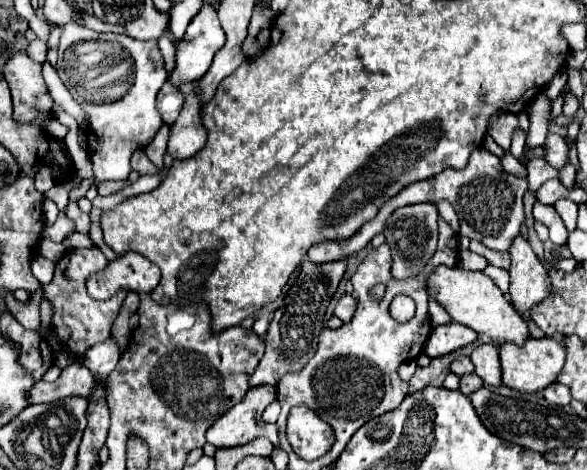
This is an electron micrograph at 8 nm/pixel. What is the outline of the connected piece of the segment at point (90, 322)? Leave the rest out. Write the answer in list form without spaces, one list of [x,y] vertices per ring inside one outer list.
[[[82,248],[82,250],[68,250],[58,262],[56,262],[56,272],[54,272],[54,278],[48,286],[42,286],[42,298],[48,300],[52,304],[52,330],[54,334],[58,336],[60,344],[70,350],[74,356],[82,358],[88,348],[108,340],[110,336],[110,326],[114,322],[114,318],[118,316],[120,312],[120,306],[122,306],[122,300],[128,292],[118,292],[116,298],[112,300],[106,300],[106,302],[98,302],[98,300],[92,300],[88,294],[86,294],[86,278],[92,274],[92,272],[98,272],[102,270],[104,266],[108,264],[106,256],[98,250],[98,248]]]

